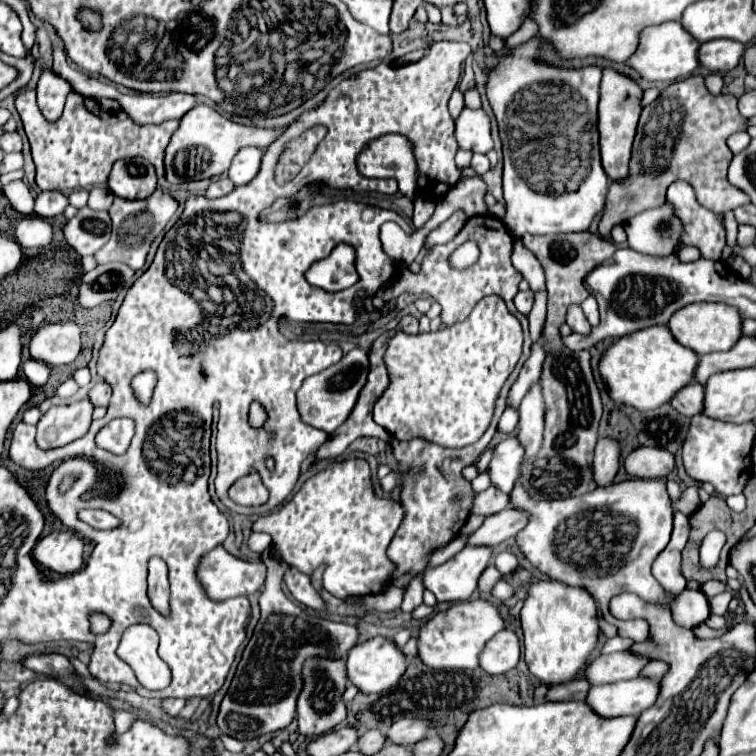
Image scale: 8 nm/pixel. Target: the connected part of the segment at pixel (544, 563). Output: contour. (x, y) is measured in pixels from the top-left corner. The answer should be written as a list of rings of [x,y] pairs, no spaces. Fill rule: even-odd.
[[[519,480],[509,494],[509,506],[529,514],[529,524],[515,536],[519,550],[549,578],[587,588],[597,600],[603,618],[617,626],[621,638],[649,640],[645,620],[617,620],[611,616],[609,600],[621,592],[633,592],[645,602],[667,606],[673,622],[681,628],[697,628],[709,618],[709,602],[701,590],[673,596],[651,574],[651,564],[667,546],[673,528],[673,508],[663,480],[627,480],[567,500],[545,500],[539,495],[533,488],[523,488]]]

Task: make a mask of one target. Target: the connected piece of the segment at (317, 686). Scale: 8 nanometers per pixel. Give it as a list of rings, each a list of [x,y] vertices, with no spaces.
[[[311,656],[305,662],[305,668],[301,668],[301,676],[305,680],[305,686],[301,690],[301,696],[297,698],[297,720],[299,720],[299,734],[303,736],[319,736],[335,726],[339,726],[345,720],[345,704],[343,704],[343,692],[347,686],[345,676],[345,660],[325,660],[319,656]]]

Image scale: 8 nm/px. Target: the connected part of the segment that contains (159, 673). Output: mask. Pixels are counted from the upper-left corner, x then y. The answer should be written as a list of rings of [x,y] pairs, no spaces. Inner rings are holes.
[[[133,624],[125,630],[117,654],[130,665],[142,686],[151,690],[164,689],[171,682],[167,664],[157,654],[159,636],[149,624]]]

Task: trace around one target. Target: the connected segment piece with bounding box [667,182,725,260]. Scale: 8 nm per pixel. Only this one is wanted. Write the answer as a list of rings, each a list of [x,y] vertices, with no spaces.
[[[673,182],[667,190],[667,200],[673,204],[675,214],[683,222],[683,244],[697,246],[705,258],[721,260],[721,250],[725,246],[723,222],[717,218],[717,214],[697,202],[693,186]]]

